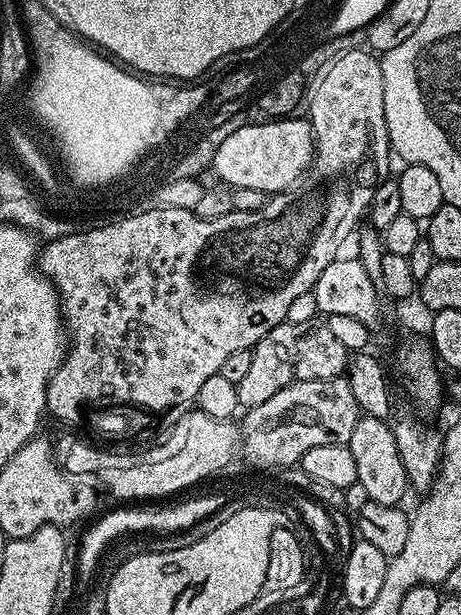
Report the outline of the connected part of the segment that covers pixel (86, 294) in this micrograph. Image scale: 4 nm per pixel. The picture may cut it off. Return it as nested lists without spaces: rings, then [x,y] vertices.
[[[368,49],[342,51],[335,64],[328,63],[328,71],[323,80],[315,81],[313,87],[315,95],[307,101],[307,108],[309,108],[307,115],[313,124],[315,144],[313,161],[296,185],[287,191],[278,191],[272,197],[266,198],[261,207],[257,207],[253,211],[231,210],[223,217],[202,219],[196,211],[153,205],[136,214],[102,222],[105,223],[102,227],[93,227],[90,231],[75,229],[69,235],[48,240],[40,248],[39,266],[43,274],[53,282],[54,289],[61,297],[61,314],[67,330],[65,360],[61,362],[59,369],[55,369],[55,373],[47,385],[45,405],[50,416],[54,415],[59,422],[71,425],[84,407],[96,405],[102,401],[134,403],[149,413],[152,411],[169,413],[174,409],[184,408],[184,403],[192,404],[202,386],[206,384],[206,380],[221,373],[223,361],[227,361],[227,357],[231,357],[231,353],[239,353],[239,349],[251,349],[267,333],[271,333],[271,329],[275,329],[275,325],[286,322],[295,297],[312,291],[314,285],[319,281],[319,273],[323,273],[323,269],[327,269],[327,265],[331,265],[331,261],[342,254],[341,246],[348,241],[349,234],[353,235],[358,230],[357,222],[360,219],[362,222],[366,218],[371,201],[375,197],[375,189],[391,175],[391,171],[389,171],[391,148],[383,109],[381,60]]]

